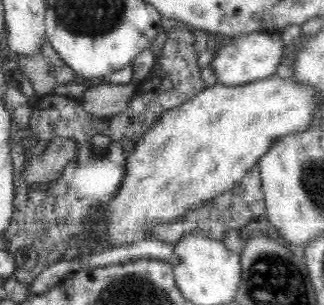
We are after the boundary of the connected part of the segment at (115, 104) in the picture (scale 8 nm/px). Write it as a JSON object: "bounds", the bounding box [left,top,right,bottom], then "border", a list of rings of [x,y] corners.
{"bounds":[80,82,136,118],"border":[[[131,82],[126,85],[98,85],[92,87],[80,98],[83,108],[95,118],[108,118],[129,108],[132,99],[136,97],[136,85]]]}

